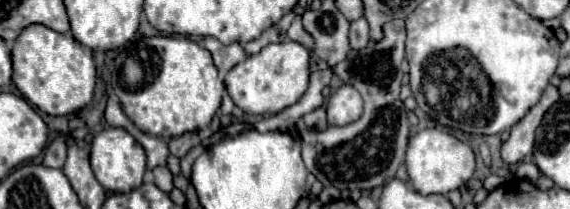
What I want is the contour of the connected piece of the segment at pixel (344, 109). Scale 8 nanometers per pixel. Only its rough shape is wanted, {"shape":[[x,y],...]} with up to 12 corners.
{"shape":[[353,85],[327,99],[329,125],[347,125],[363,113]]}

